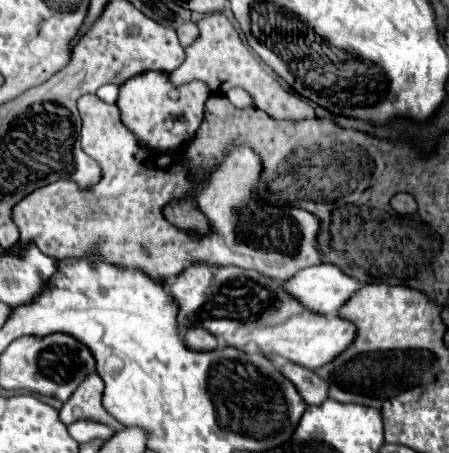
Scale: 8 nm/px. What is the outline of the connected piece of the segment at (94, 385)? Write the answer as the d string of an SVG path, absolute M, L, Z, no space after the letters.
M98 373L88 375L80 383L76 393L62 405L60 409L62 423L70 425L80 419L94 419L110 425L114 431L120 431L122 425L102 407L102 391L104 391L104 381L100 379L100 375Z

